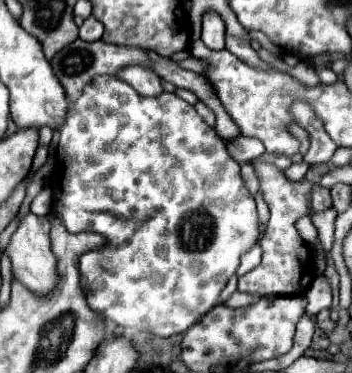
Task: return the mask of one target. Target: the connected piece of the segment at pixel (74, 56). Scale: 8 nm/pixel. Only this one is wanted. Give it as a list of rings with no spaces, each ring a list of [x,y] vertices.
[[[76,39],[74,43],[70,43],[70,47],[58,51],[58,55],[54,55],[54,59],[52,59],[52,69],[54,69],[56,77],[60,79],[60,83],[64,85],[70,101],[78,99],[78,95],[82,95],[84,85],[90,83],[94,77],[118,75],[118,71],[122,71],[124,67],[130,67],[130,65],[140,65],[140,67],[146,67],[146,69],[152,67],[146,51],[142,51],[138,47],[118,47],[118,45],[106,43],[102,39],[94,41],[94,43]]]

